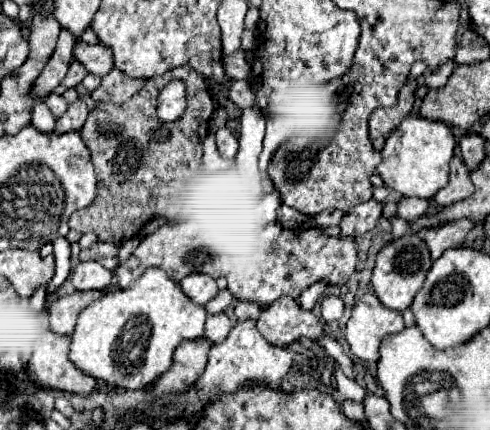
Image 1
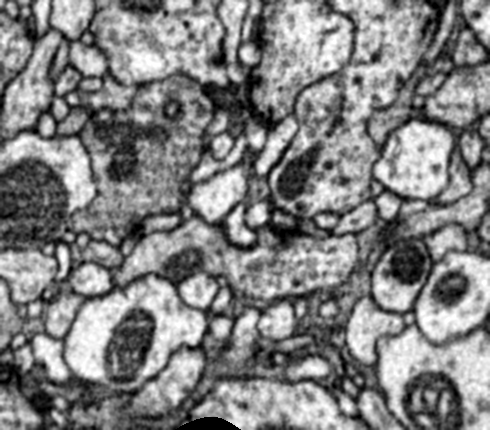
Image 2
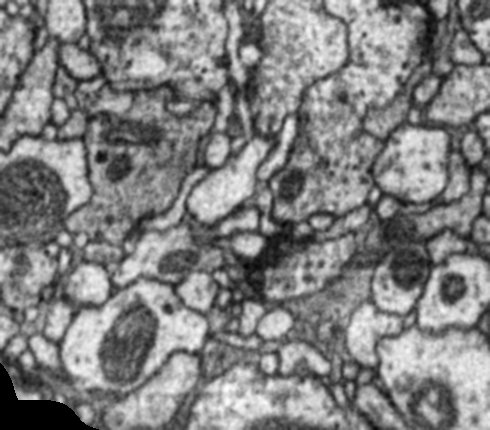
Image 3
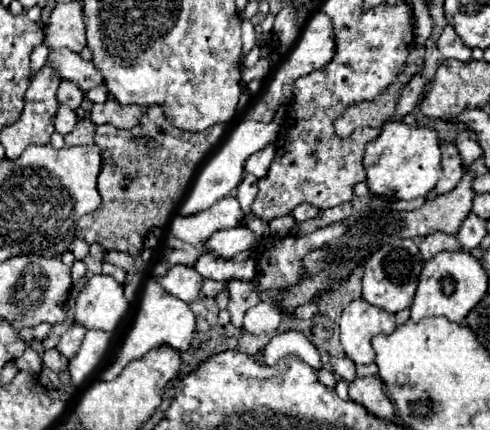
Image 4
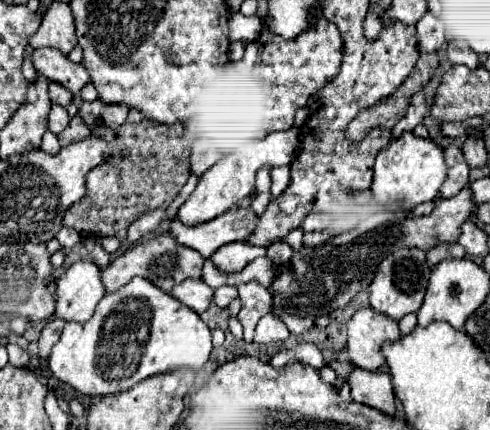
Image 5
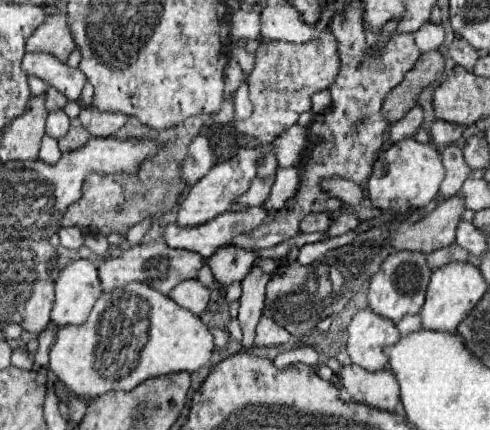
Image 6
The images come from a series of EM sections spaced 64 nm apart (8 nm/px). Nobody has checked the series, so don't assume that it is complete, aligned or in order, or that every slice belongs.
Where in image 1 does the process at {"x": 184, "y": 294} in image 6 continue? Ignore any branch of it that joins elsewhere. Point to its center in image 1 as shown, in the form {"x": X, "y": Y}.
{"x": 199, "y": 288}

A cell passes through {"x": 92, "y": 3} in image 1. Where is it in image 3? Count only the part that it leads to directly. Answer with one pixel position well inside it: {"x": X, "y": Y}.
{"x": 65, "y": 19}

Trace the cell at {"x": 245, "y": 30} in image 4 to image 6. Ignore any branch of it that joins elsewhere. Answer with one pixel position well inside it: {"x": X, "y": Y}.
{"x": 245, "y": 26}

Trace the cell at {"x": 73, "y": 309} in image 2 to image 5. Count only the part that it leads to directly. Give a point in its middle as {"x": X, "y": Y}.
{"x": 51, "y": 334}

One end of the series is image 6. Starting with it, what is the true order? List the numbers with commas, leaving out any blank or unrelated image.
6, 5, 4, 3, 2, 1

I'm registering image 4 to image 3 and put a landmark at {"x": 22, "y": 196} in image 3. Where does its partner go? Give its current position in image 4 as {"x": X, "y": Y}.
{"x": 32, "y": 203}

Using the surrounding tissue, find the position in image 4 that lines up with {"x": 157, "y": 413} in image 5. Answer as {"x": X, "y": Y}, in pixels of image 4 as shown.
{"x": 139, "y": 400}

